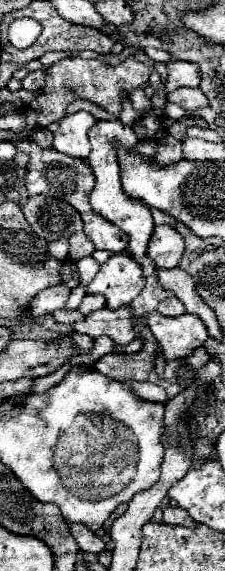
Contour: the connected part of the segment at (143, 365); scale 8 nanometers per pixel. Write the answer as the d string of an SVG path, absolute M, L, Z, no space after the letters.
M141 320L141 336L144 339L144 346L139 352L109 353L95 364L95 370L115 380L147 380L147 374L155 366L157 344L155 336L151 334L151 330L143 320Z

